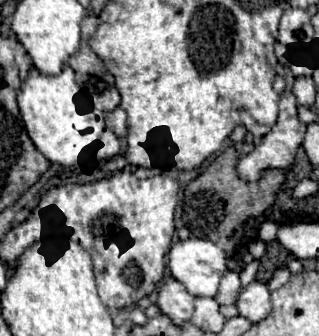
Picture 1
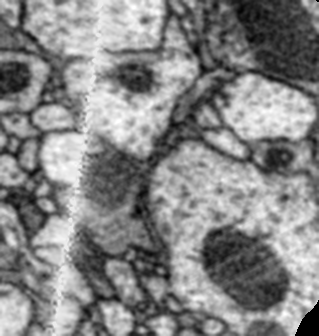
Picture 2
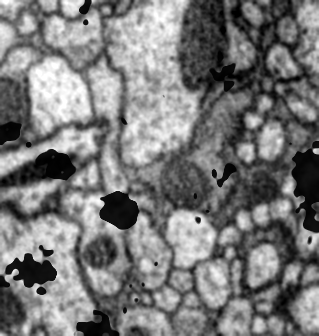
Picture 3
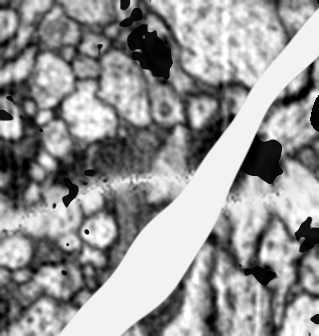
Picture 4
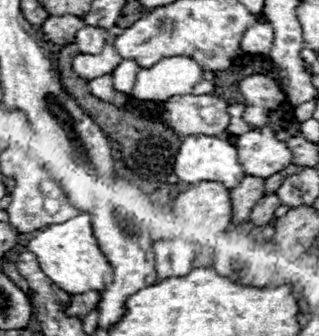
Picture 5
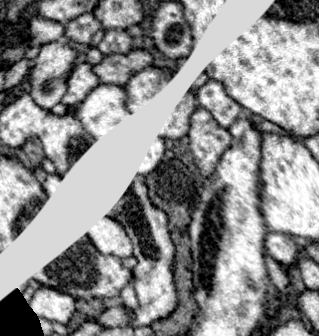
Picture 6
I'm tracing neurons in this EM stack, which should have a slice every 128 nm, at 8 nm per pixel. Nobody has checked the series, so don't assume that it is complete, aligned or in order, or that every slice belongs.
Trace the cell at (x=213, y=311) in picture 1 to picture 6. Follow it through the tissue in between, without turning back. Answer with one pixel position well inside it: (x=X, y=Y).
(x=116, y=41)

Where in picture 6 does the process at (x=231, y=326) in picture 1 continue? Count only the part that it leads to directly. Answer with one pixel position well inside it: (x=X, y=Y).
(x=81, y=29)

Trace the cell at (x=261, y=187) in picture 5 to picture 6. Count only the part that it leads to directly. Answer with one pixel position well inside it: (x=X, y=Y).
(x=113, y=70)

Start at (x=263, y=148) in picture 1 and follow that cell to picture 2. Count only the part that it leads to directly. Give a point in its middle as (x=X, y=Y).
(x=120, y=274)

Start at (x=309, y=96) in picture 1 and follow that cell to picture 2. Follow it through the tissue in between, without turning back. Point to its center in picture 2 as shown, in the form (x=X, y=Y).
(x=163, y=327)

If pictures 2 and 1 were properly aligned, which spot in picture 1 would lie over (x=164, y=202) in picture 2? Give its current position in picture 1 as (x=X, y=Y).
(x=191, y=144)

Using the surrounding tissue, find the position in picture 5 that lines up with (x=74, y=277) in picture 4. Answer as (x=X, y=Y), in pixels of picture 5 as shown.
(x=102, y=25)

